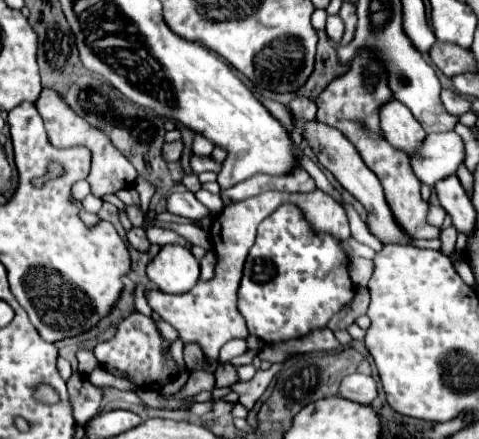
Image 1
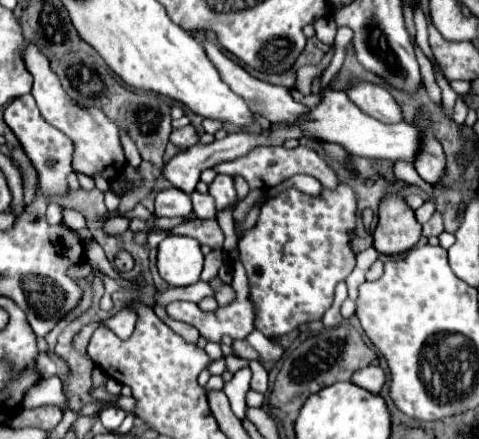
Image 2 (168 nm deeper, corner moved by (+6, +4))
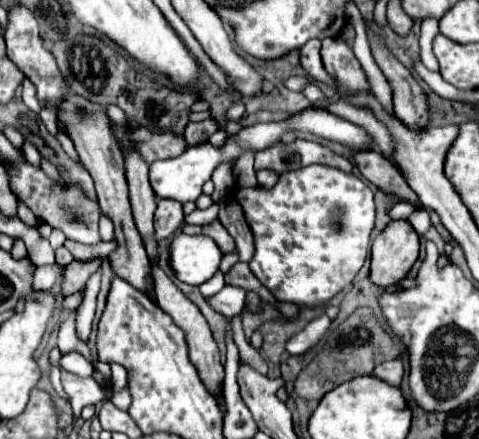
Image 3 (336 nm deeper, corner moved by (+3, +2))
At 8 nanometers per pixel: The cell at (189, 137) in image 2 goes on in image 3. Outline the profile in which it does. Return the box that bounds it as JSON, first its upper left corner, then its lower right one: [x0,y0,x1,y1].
[184,119,218,145]

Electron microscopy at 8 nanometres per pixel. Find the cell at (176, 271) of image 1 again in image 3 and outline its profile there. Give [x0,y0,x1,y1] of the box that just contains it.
[170,235,222,285]

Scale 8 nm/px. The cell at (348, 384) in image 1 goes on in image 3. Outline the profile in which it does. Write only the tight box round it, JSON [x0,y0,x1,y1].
[372,359,404,387]

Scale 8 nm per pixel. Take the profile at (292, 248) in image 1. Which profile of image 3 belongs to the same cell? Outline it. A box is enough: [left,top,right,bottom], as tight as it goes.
[232,165,376,307]

